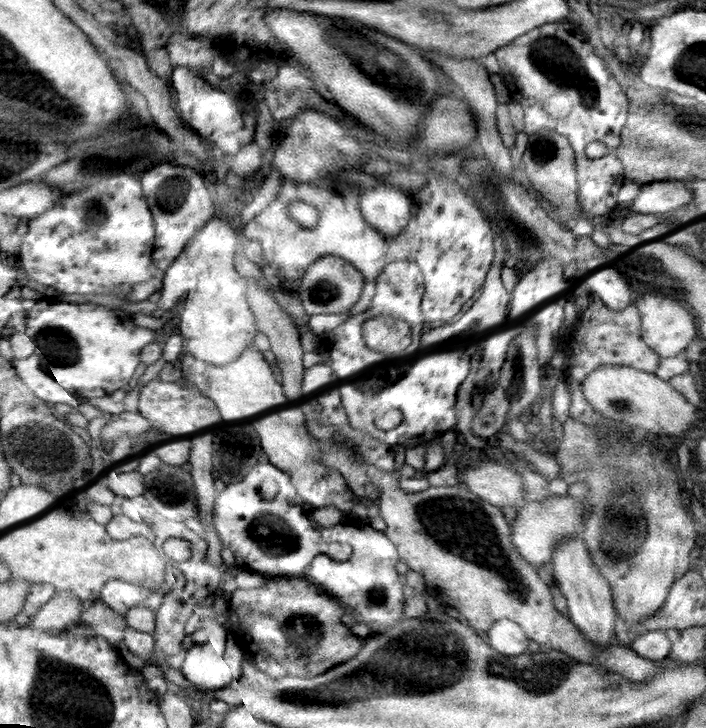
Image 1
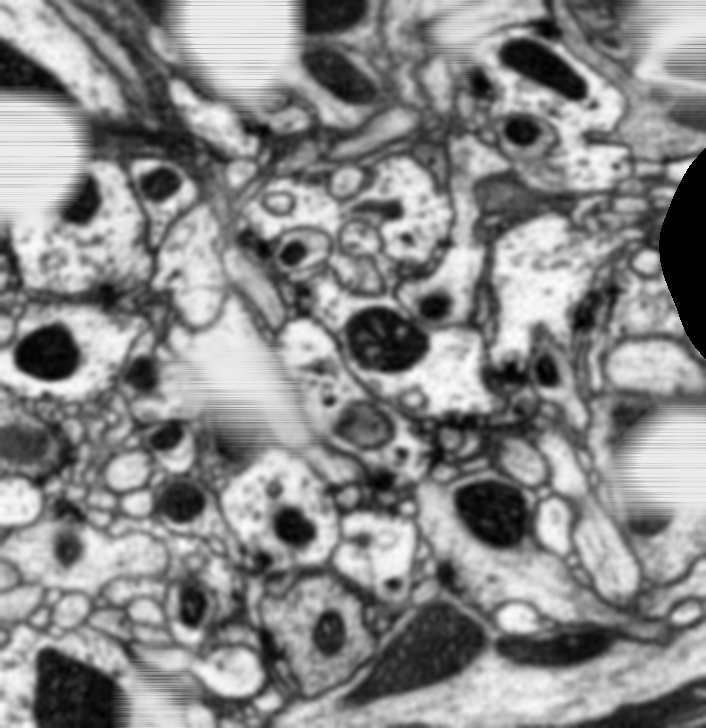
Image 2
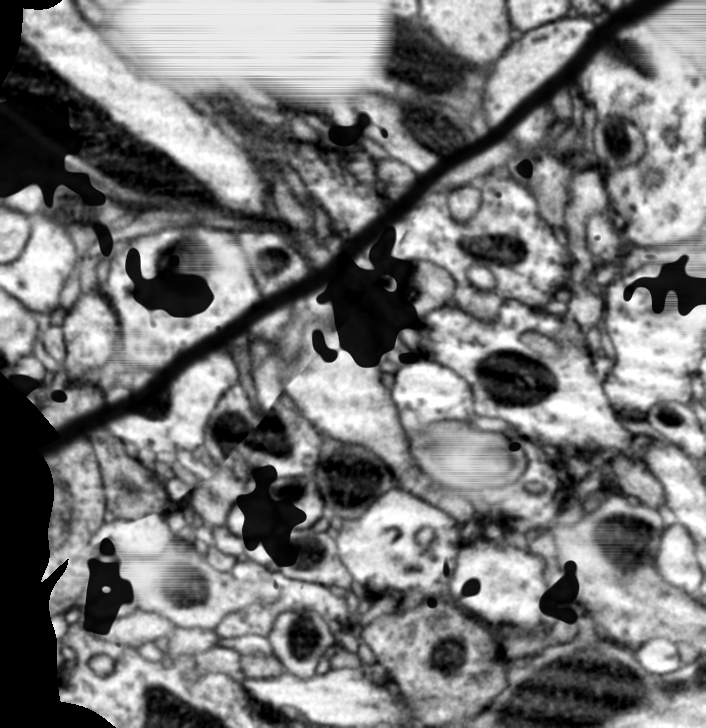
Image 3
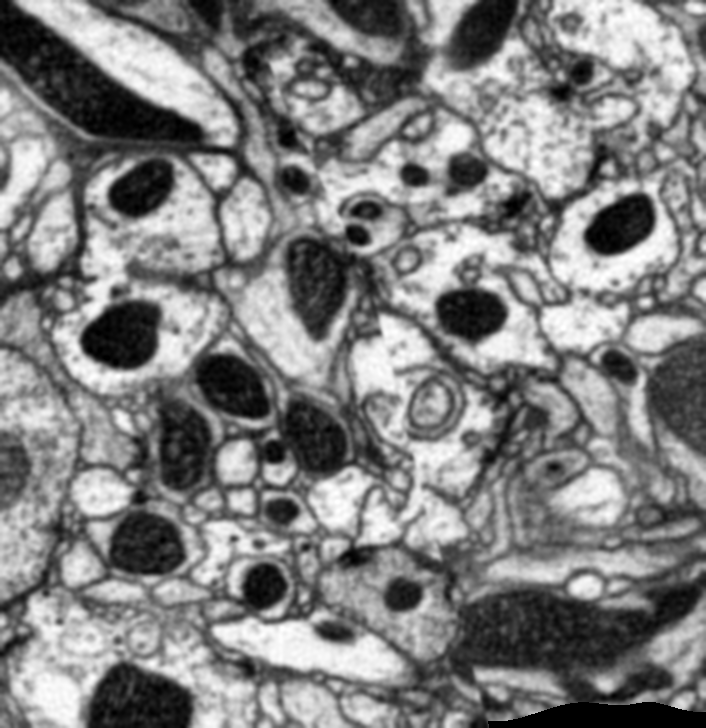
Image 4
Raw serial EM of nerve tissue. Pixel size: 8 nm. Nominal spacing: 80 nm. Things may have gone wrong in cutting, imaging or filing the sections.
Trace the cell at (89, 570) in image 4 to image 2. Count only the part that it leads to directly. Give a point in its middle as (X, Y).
(4, 576)

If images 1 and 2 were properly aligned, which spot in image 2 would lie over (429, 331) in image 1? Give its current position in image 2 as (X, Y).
(402, 278)

